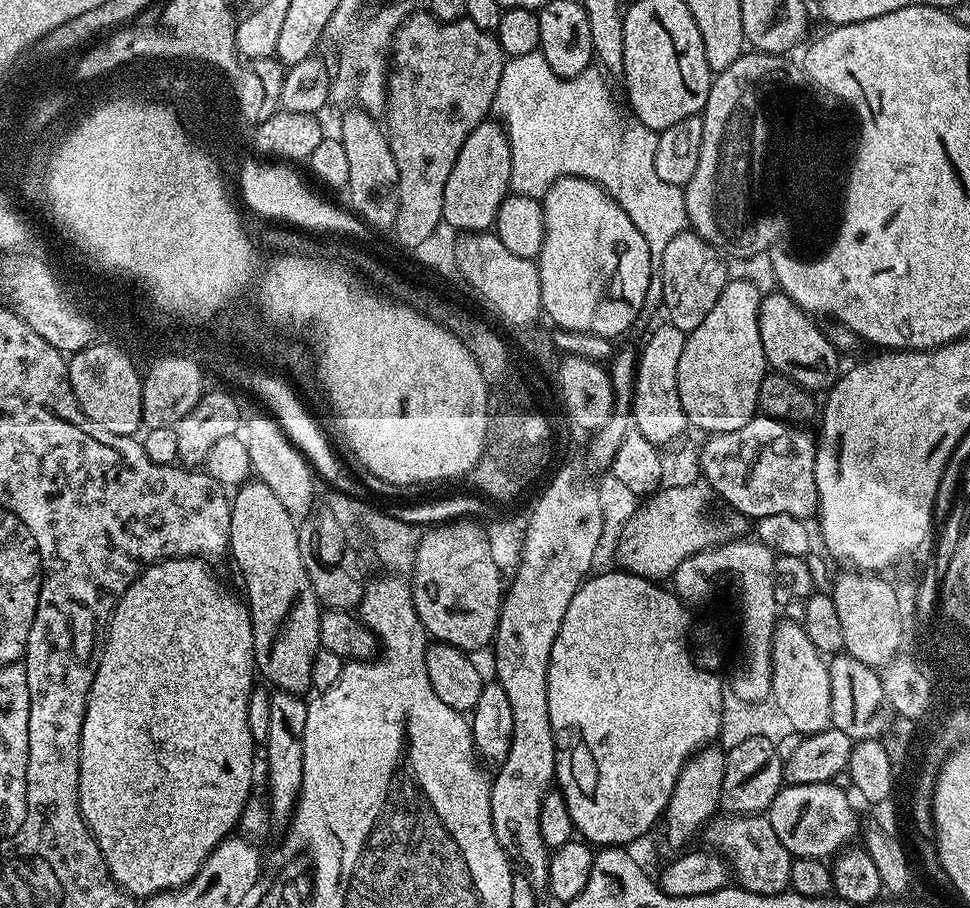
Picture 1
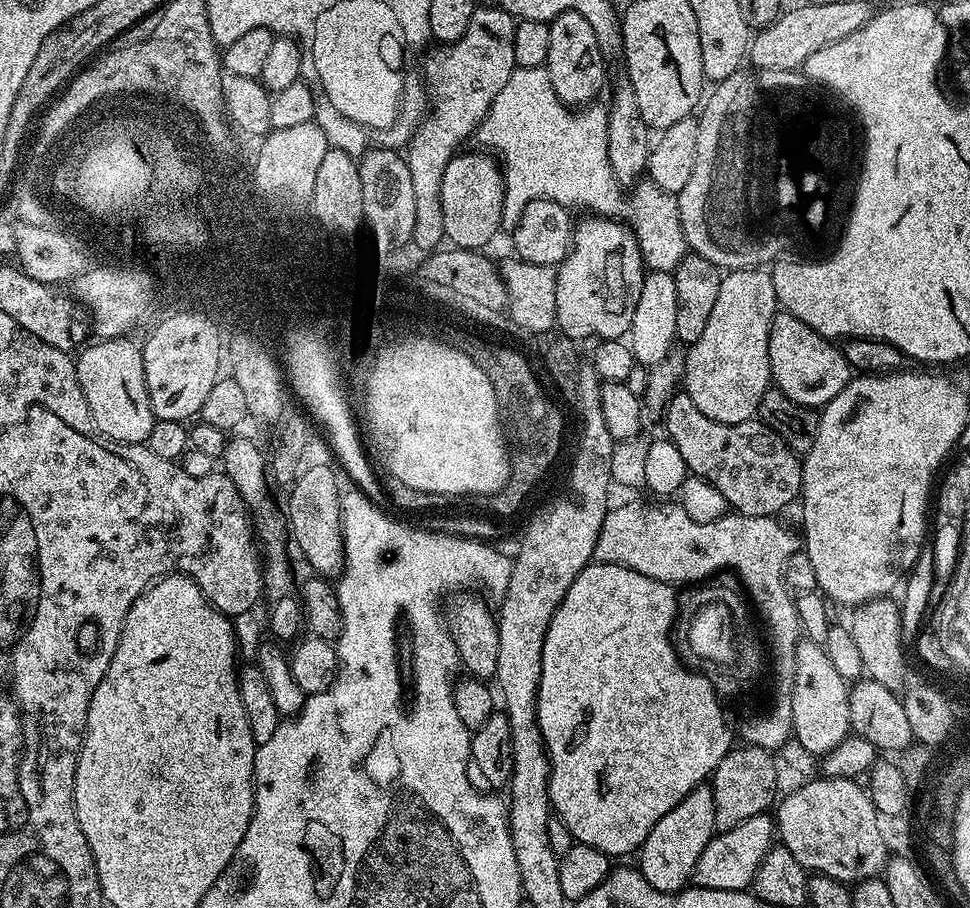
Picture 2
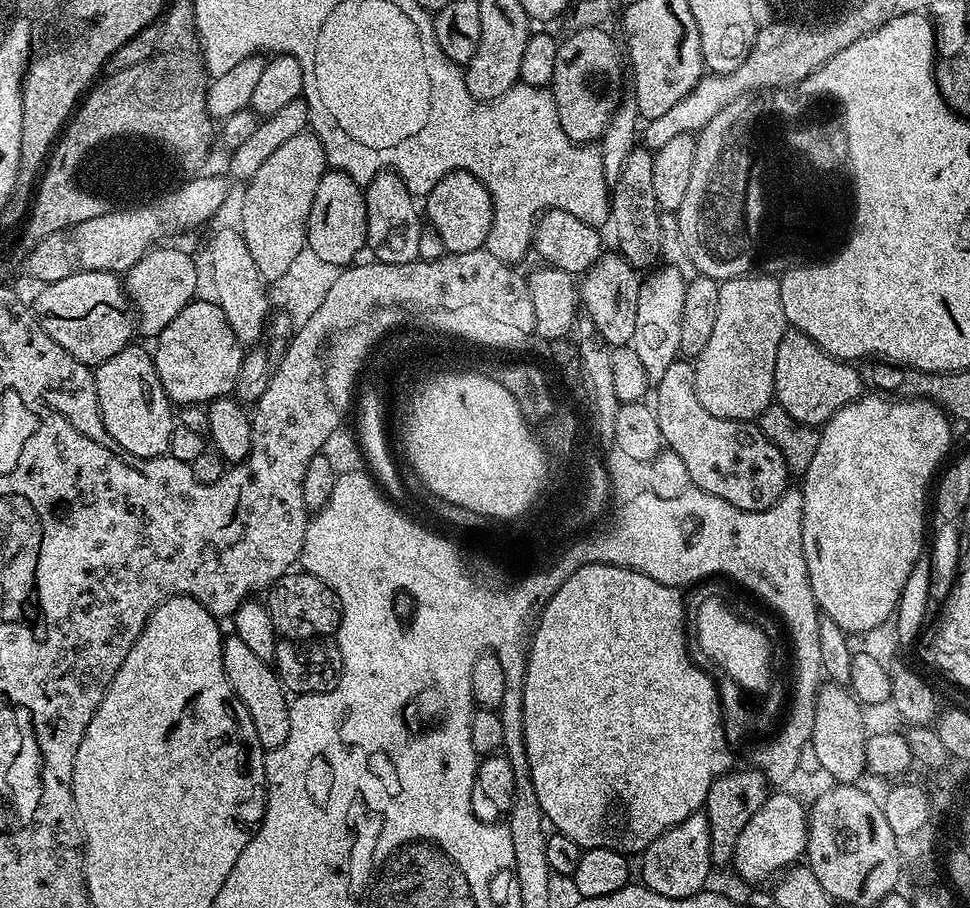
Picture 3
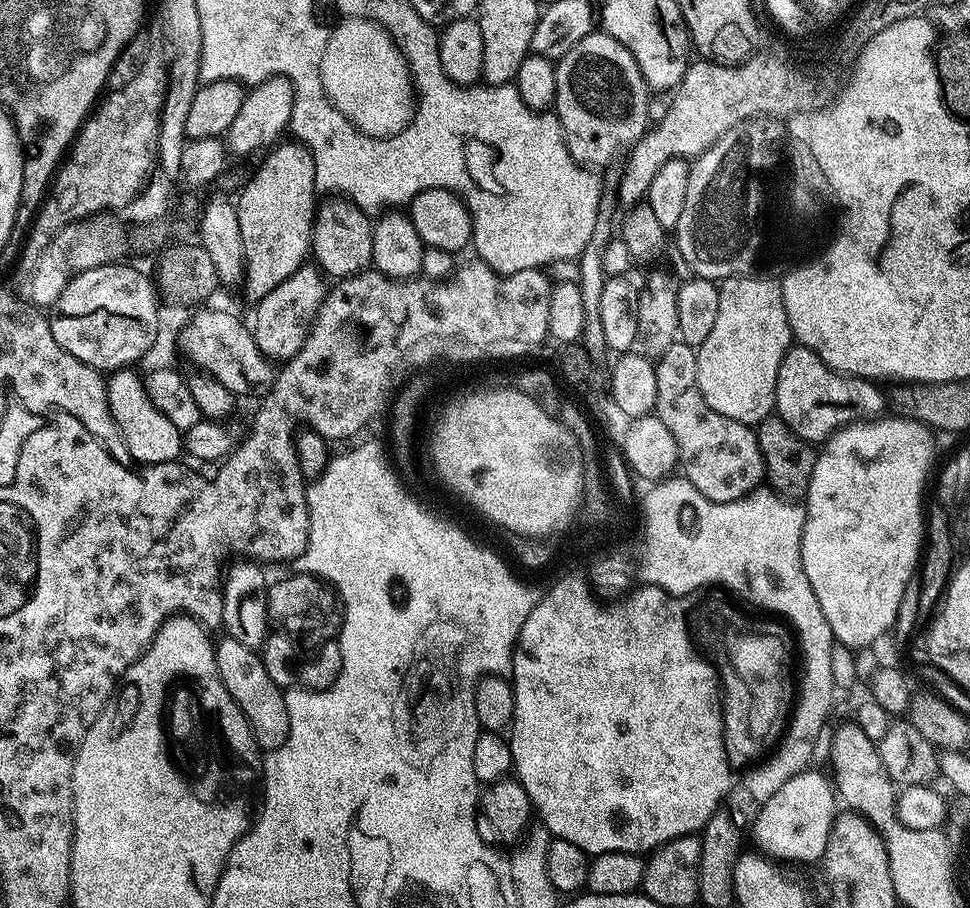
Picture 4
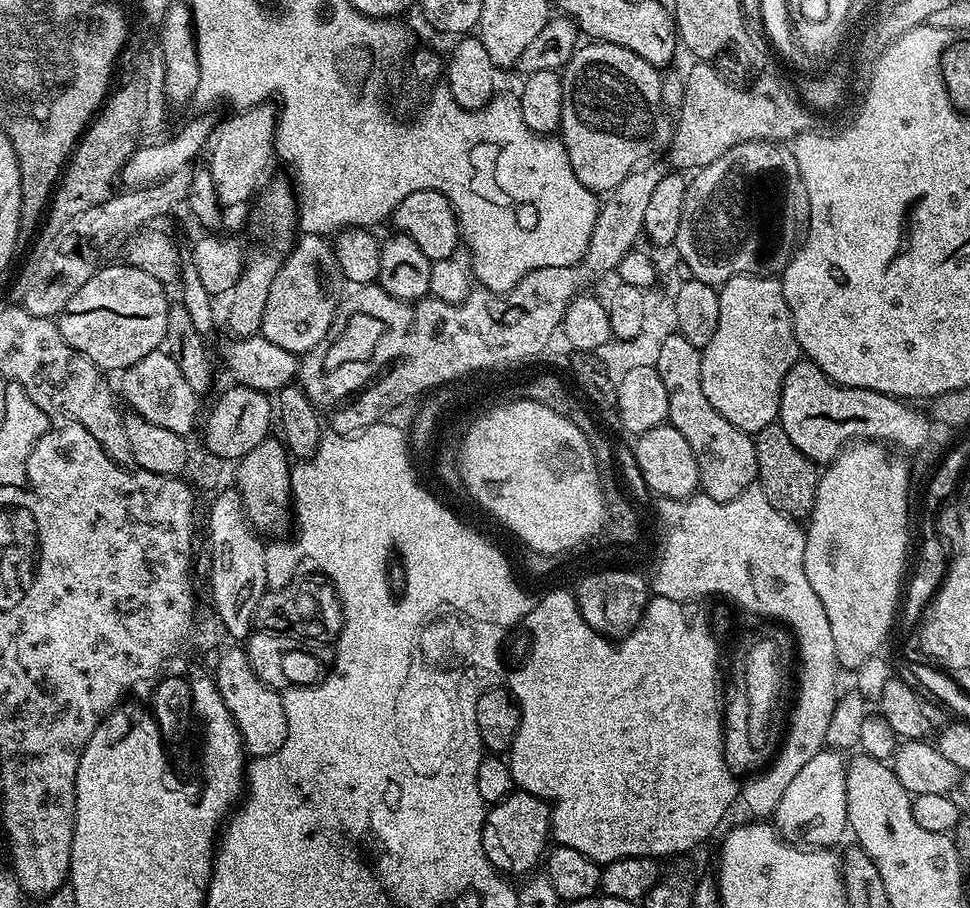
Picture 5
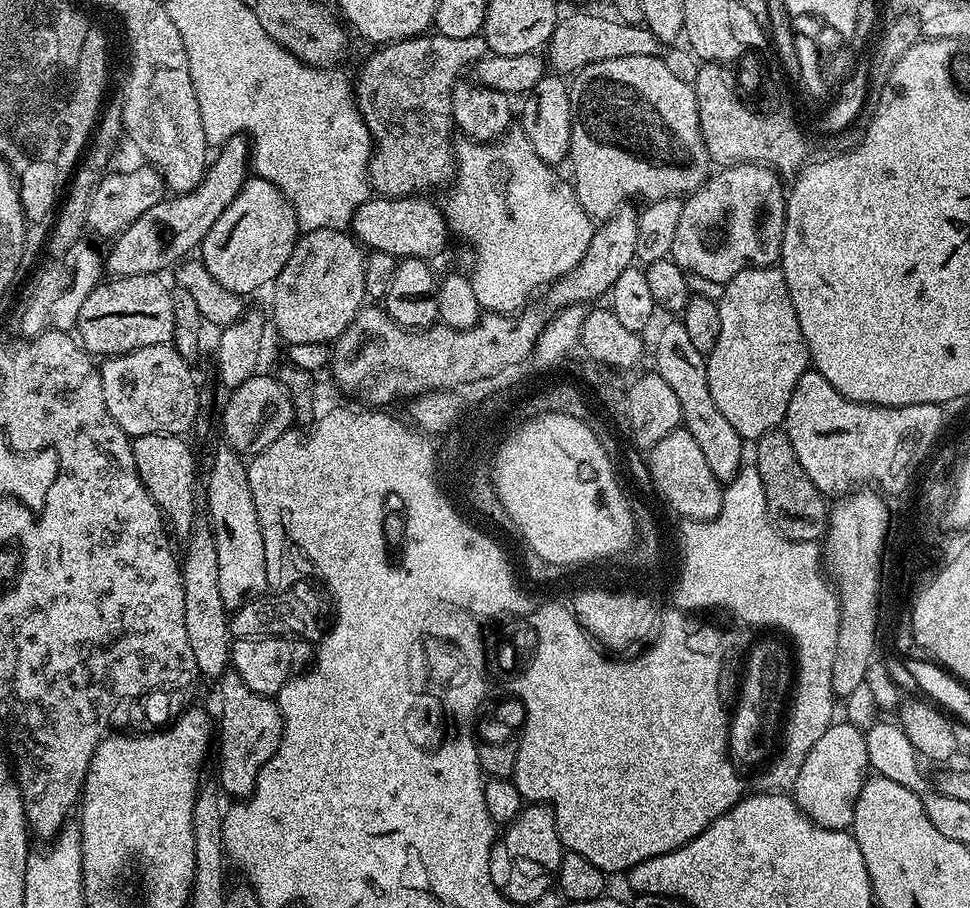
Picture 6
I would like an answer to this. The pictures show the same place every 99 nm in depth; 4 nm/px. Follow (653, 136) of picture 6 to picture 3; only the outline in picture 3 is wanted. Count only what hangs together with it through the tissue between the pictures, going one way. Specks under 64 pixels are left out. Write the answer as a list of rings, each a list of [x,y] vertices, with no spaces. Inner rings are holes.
[[[603,27],[578,28],[569,31],[567,33],[569,36],[565,40],[559,41],[558,58],[554,58],[554,78],[550,91],[556,103],[558,122],[566,134],[566,138],[570,138],[575,144],[588,146],[600,140],[607,124],[611,122],[611,116],[615,112],[618,101],[618,93],[621,91],[619,80],[622,56],[621,53],[620,56],[616,53],[616,44],[612,41],[611,34],[604,31]]]

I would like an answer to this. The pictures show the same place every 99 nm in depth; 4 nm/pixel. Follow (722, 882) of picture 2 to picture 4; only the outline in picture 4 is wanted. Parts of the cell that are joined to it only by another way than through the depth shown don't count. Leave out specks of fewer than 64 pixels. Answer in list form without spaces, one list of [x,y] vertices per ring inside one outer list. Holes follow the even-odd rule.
[[[820,770],[800,772],[790,778],[790,782],[786,782],[786,786],[782,786],[782,790],[774,794],[774,798],[759,805],[760,813],[752,824],[750,840],[761,848],[757,849],[765,857],[776,862],[797,860],[800,864],[808,864],[811,860],[823,861],[832,823],[838,815],[838,800],[829,777],[824,777],[822,773],[824,772]]]

